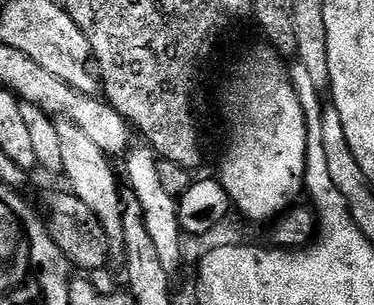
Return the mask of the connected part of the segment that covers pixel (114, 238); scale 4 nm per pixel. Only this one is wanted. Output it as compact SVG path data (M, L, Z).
M67 120L56 122L56 131L58 132L58 141L62 144L62 171L63 177L68 177L71 193L82 200L94 214L96 219L102 224L102 228L108 237L109 247L113 251L123 251L123 216L121 207L122 188L116 184L116 176L112 172L109 155L98 148L98 144L93 144L86 134L80 128Z

